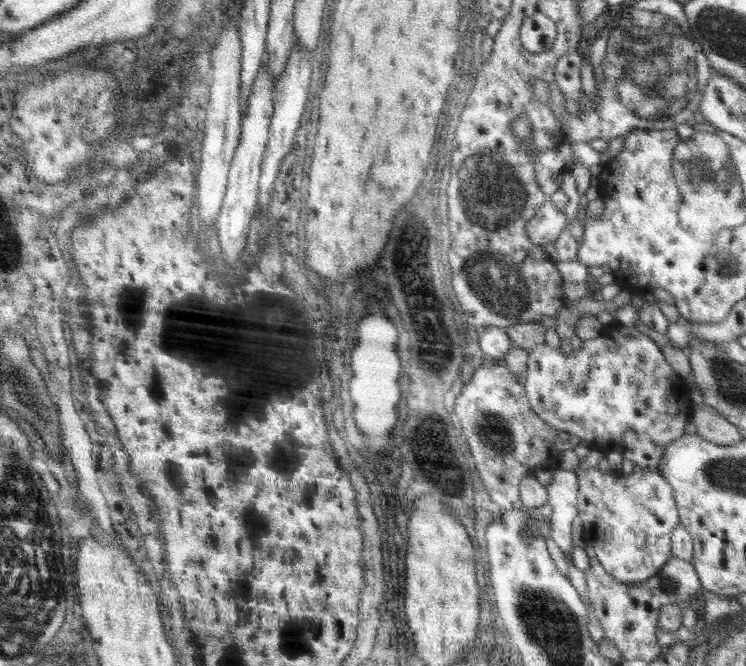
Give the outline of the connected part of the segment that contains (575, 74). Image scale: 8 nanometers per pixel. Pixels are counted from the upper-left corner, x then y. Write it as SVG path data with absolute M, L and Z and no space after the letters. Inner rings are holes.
M578 50L569 52L561 56L554 69L554 81L560 88L565 98L571 98L578 102L582 96L582 87L580 84L580 68L584 58Z

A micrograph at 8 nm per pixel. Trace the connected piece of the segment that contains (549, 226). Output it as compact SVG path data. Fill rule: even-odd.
M547 198L526 223L526 234L534 244L542 248L545 244L556 241L566 224L563 211L558 210Z

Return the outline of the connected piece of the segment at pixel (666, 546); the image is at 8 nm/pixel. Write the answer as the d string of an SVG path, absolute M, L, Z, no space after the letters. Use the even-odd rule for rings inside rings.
M597 466L584 471L577 470L576 473L579 482L579 489L577 492L577 515L580 516L583 521L583 537L586 543L595 550L594 554L597 556L599 564L618 582L642 583L652 578L673 556L671 553L671 536L672 531L679 525L679 514L673 495L673 488L670 486L670 483L662 477L659 472L646 469L636 469L630 475L614 476L614 474L602 473Z

